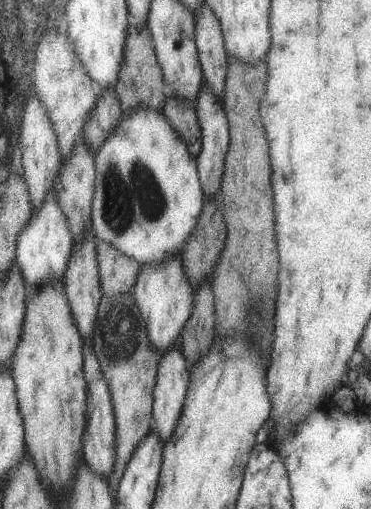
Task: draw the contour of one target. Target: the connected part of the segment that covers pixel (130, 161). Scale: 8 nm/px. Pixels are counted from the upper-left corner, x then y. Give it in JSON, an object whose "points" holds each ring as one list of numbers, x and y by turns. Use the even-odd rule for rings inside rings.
{"points":[[145,105,122,111,115,129,94,152,94,168,90,213,94,237,113,245,125,257,137,261,138,265,153,265,179,255,195,229,204,195,197,175,196,157,189,153,187,145,169,125,162,111]]}

